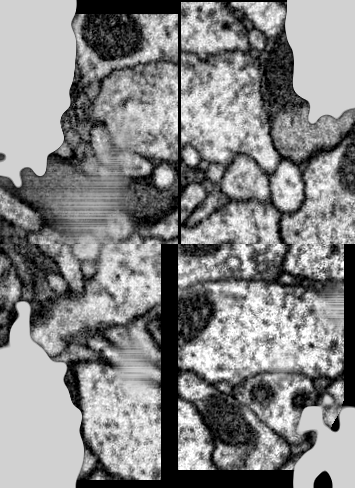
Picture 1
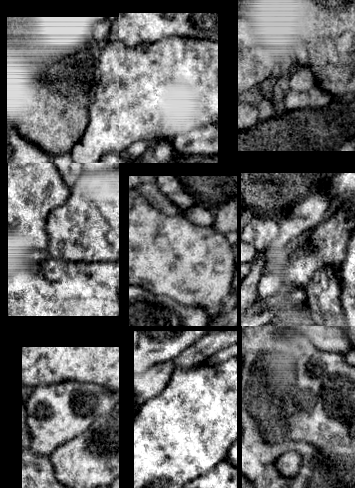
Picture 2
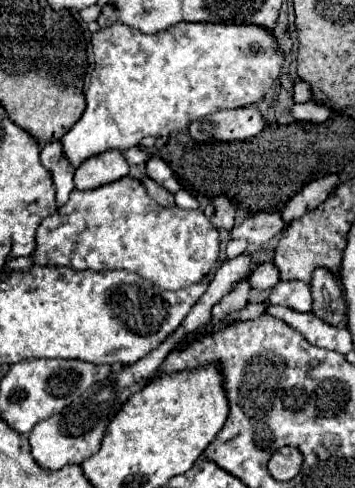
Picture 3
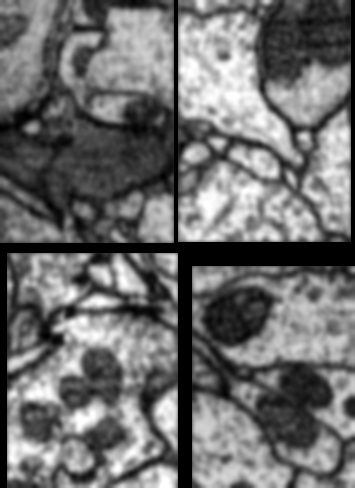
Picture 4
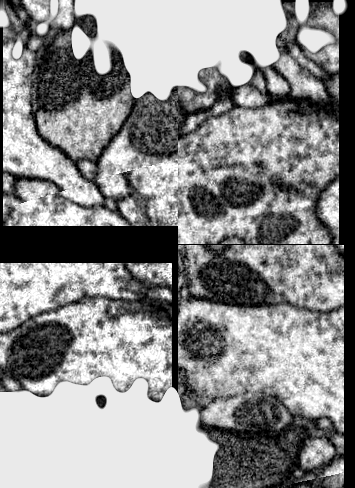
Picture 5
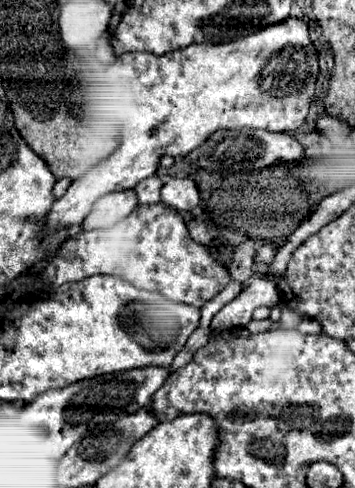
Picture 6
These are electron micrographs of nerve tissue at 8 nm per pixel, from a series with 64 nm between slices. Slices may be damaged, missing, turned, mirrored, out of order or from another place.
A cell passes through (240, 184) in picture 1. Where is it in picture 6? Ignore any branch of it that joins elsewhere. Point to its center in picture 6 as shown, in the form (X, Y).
(112, 208)

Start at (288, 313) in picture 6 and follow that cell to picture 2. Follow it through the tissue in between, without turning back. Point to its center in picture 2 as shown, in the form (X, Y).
(326, 336)

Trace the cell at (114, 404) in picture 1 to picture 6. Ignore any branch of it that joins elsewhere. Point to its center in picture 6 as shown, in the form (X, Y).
(169, 468)

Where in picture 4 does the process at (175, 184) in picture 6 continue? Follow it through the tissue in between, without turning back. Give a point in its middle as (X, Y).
(195, 155)

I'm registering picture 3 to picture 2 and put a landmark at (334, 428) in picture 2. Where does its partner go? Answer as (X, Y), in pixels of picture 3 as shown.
(329, 429)

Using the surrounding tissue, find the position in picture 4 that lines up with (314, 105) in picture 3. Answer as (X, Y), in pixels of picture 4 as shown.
(34, 117)

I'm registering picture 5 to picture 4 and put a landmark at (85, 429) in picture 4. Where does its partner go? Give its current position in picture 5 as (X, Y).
(243, 229)

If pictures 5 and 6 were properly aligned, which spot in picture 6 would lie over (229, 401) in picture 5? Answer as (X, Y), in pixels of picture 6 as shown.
(262, 135)

